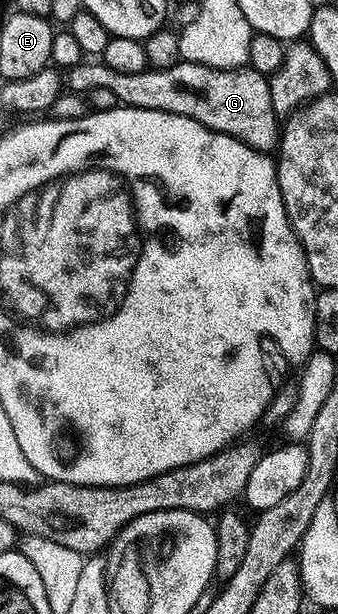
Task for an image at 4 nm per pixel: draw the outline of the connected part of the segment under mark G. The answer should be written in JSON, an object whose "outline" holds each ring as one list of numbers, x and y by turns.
{"outline":[[81,62,78,66,67,69,67,87,77,94,87,94,99,88,105,88,113,92,114,98,121,105,125,104,128,107,125,109,128,110,139,110,144,114,150,112,178,114,182,118,190,118,210,130,232,136,244,144,249,144,257,152,265,154,271,153,279,145,282,124,274,110,274,102,270,102,268,76,265,73,255,72,252,66,211,68,201,64,181,62,169,68,147,67,138,74,118,74,118,70,110,70,110,66,106,66,102,62,96,62,96,64,88,63]]}

